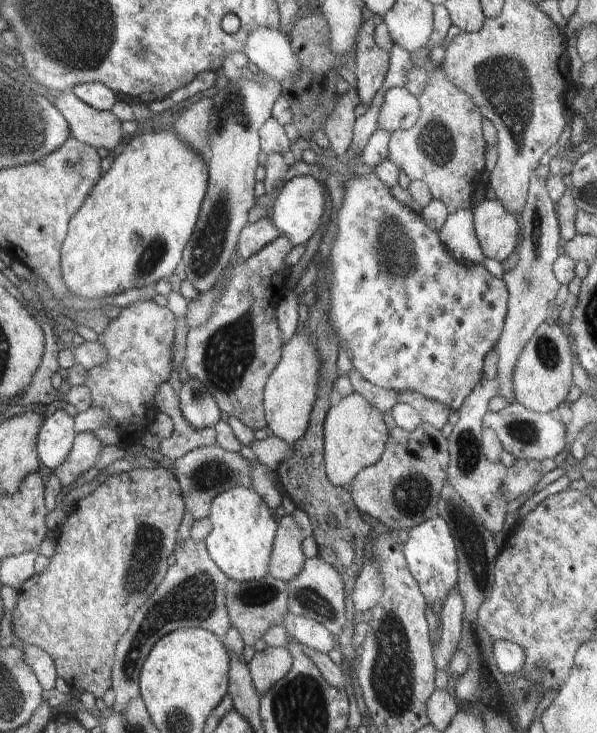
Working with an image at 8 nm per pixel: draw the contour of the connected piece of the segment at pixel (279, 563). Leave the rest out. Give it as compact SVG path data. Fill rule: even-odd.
M279 513L277 519L278 530L270 556L269 573L287 583L292 582L304 568L307 559L302 550L304 536L292 515Z

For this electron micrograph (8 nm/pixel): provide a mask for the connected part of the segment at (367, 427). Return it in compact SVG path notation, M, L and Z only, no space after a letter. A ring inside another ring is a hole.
M352 393L334 399L323 424L323 455L328 480L335 487L348 488L362 469L374 466L380 460L388 433L382 414L362 395Z

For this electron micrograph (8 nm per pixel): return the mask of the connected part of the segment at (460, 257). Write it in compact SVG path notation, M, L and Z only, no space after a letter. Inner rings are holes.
M471 207L460 208L454 214L449 214L438 236L456 262L476 266L484 264L485 256L476 238Z

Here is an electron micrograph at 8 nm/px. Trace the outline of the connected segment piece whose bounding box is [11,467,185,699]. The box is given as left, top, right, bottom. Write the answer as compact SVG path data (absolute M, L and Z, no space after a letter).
M162 467L150 469L136 469L125 473L116 472L106 478L102 486L98 486L92 494L78 500L73 510L68 515L68 520L59 526L59 533L56 535L57 544L55 553L50 557L48 568L40 574L35 574L29 578L19 588L16 608L12 610L12 630L15 635L27 645L34 645L41 648L52 657L55 662L56 672L60 678L80 693L92 693L95 698L102 698L106 691L111 688L111 670L115 661L115 648L118 641L129 629L132 618L140 606L150 598L156 587L162 582L168 563L166 559L174 552L180 528L185 512L184 498L176 476L172 474L172 469Z

